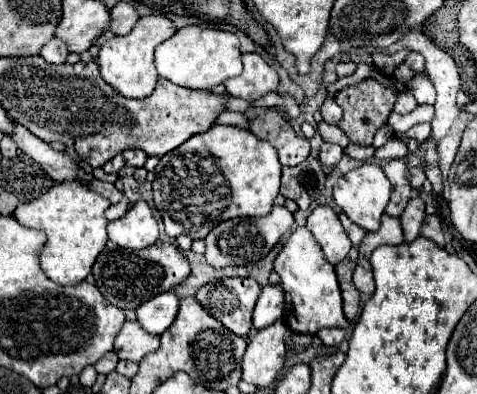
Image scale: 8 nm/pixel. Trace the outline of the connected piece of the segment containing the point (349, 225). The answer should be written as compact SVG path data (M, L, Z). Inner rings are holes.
M340 213L340 221L342 221L342 227L346 229L346 233L348 233L348 237L350 237L350 241L352 241L352 245L360 245L360 241L362 241L362 237L366 235L366 231L362 229L362 227L358 227L356 223L352 223L344 213Z

